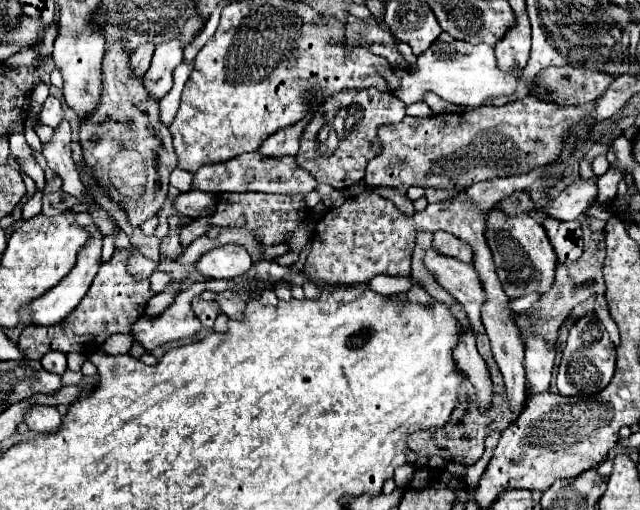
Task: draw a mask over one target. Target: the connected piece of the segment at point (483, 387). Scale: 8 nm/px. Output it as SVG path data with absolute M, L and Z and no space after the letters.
M463 330L461 344L457 344L453 348L453 358L455 358L457 366L461 366L461 370L467 374L467 378L473 382L477 396L479 396L479 408L481 408L481 412L485 412L489 408L489 402L491 402L493 384L489 378L487 364L477 352L475 336L469 330Z

